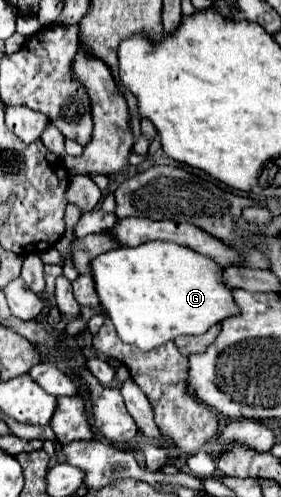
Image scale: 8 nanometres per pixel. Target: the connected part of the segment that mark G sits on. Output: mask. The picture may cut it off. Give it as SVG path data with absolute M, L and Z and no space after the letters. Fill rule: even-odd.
M146 242L136 248L116 248L100 254L92 262L92 276L100 302L106 308L106 314L112 318L120 340L124 340L126 344L134 344L140 350L158 348L174 340L176 336L204 334L210 326L240 314L230 288L222 280L220 264L192 248L174 242Z

